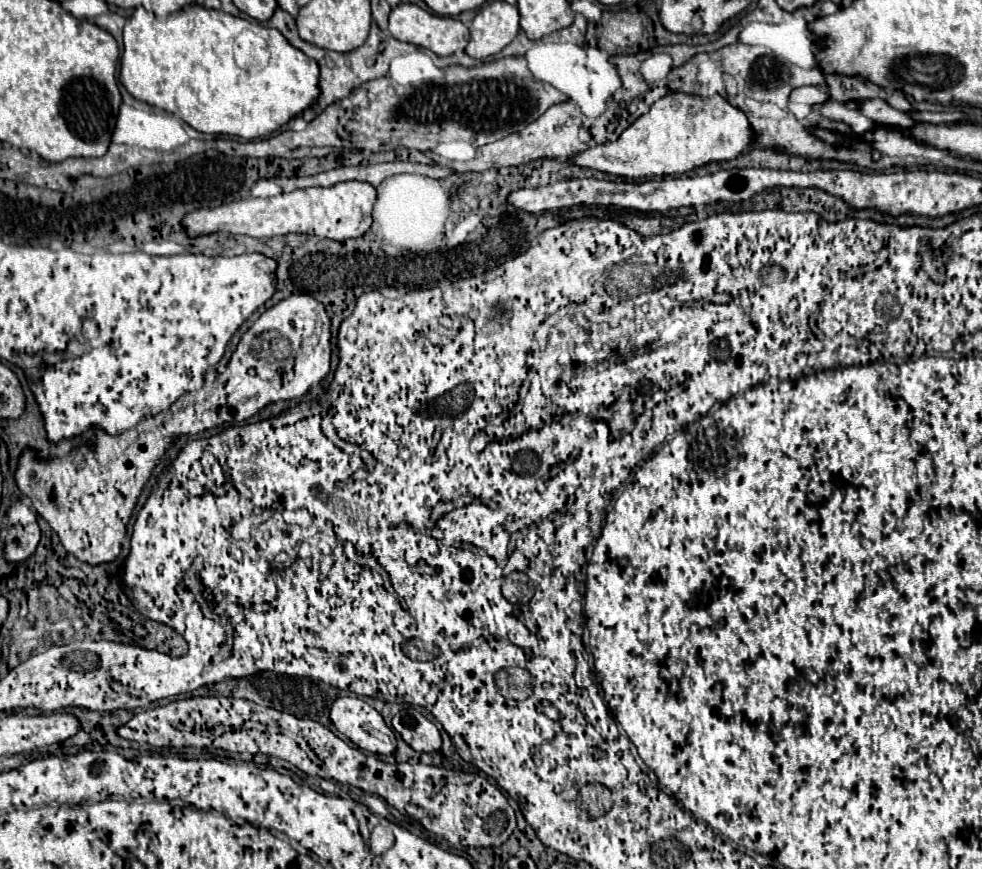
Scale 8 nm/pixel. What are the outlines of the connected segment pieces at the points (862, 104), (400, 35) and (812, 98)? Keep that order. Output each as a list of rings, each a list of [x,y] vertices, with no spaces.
[[[870,98],[870,100],[848,100],[844,102],[844,106],[848,110],[854,110],[854,112],[860,112],[864,114],[866,118],[874,120],[874,122],[880,122],[880,124],[886,124],[886,126],[898,126],[898,128],[910,128],[914,126],[916,122],[906,116],[904,112],[892,108],[886,100],[882,98]]]
[[[398,4],[398,6],[394,6],[392,12],[390,12],[388,30],[396,40],[422,46],[422,48],[426,48],[426,50],[430,50],[438,56],[450,56],[458,50],[464,50],[466,44],[468,44],[468,28],[460,20],[454,20],[450,16],[430,14],[430,12],[422,10],[416,4]]]
[[[800,86],[800,88],[794,88],[788,96],[790,102],[800,102],[800,104],[810,104],[810,106],[816,106],[816,104],[824,104],[830,100],[830,94],[818,90],[816,86]]]

